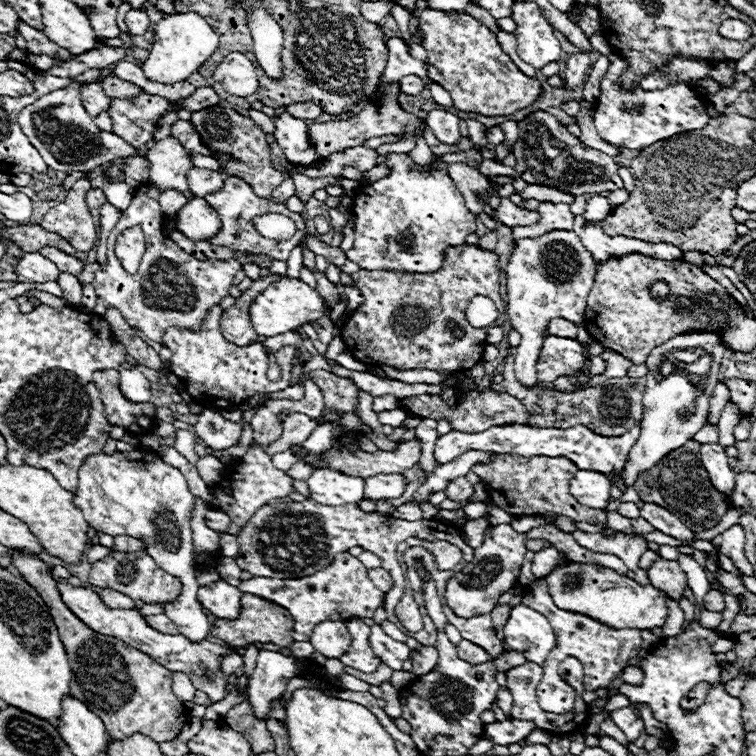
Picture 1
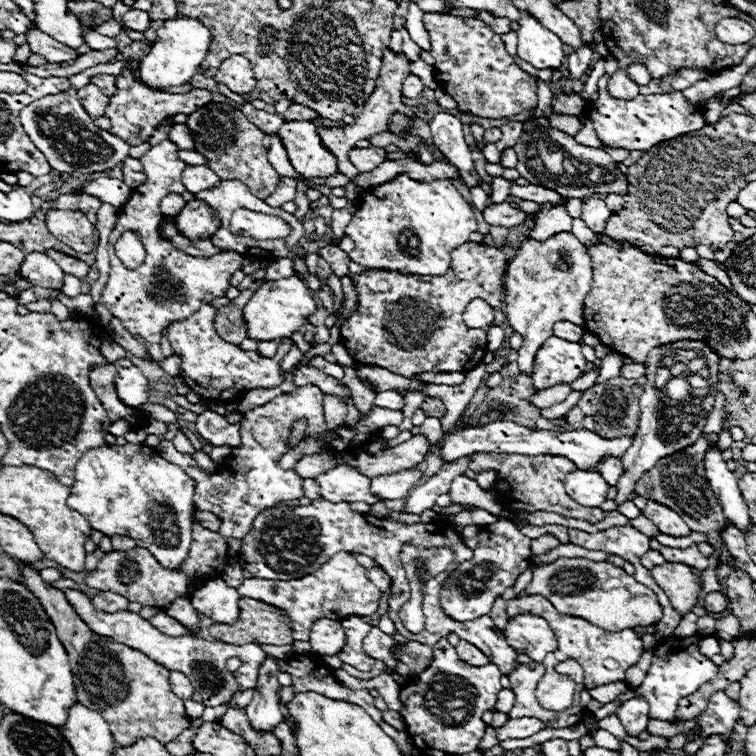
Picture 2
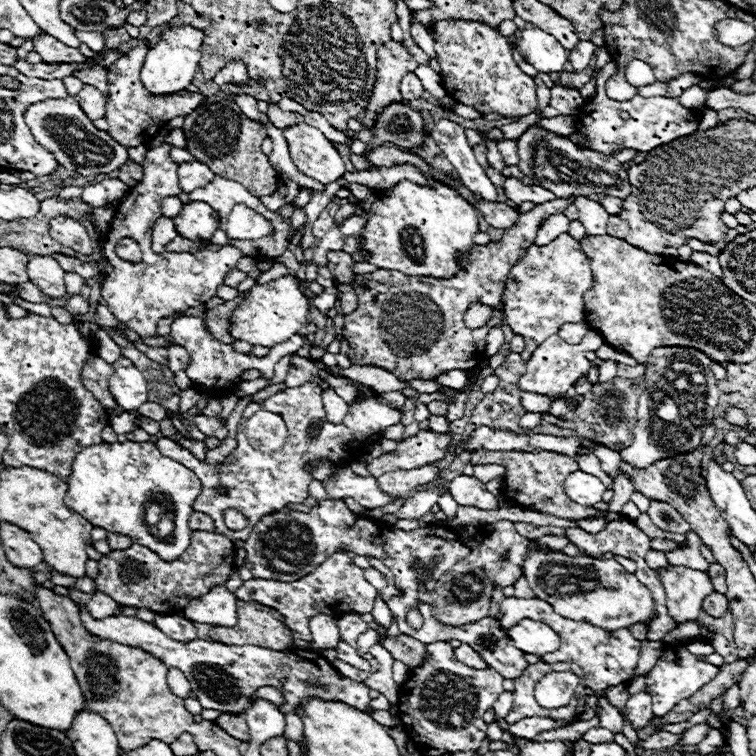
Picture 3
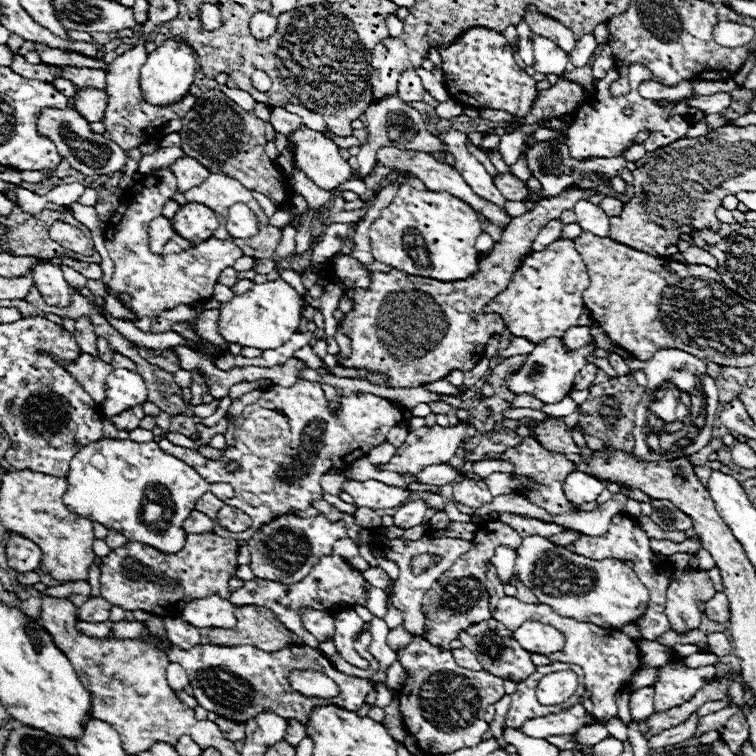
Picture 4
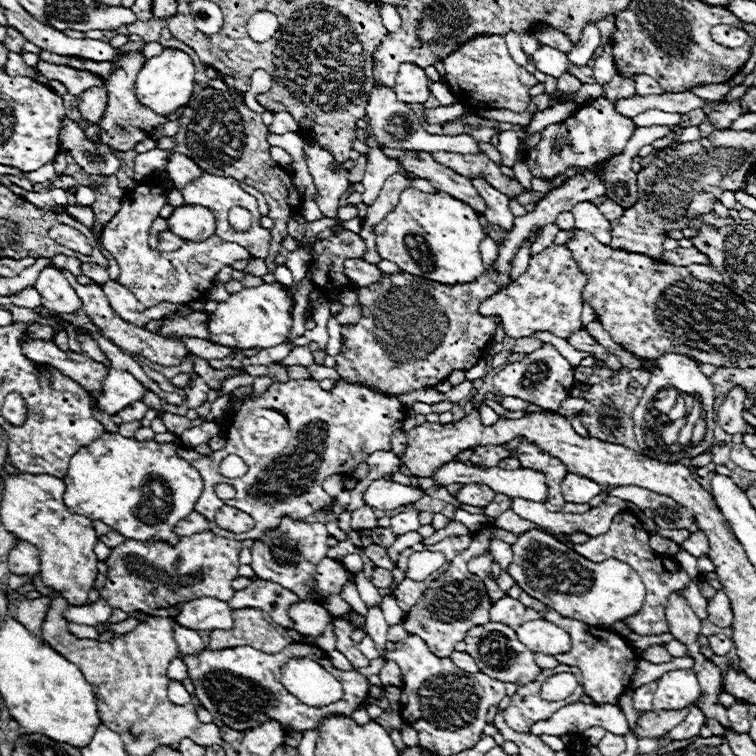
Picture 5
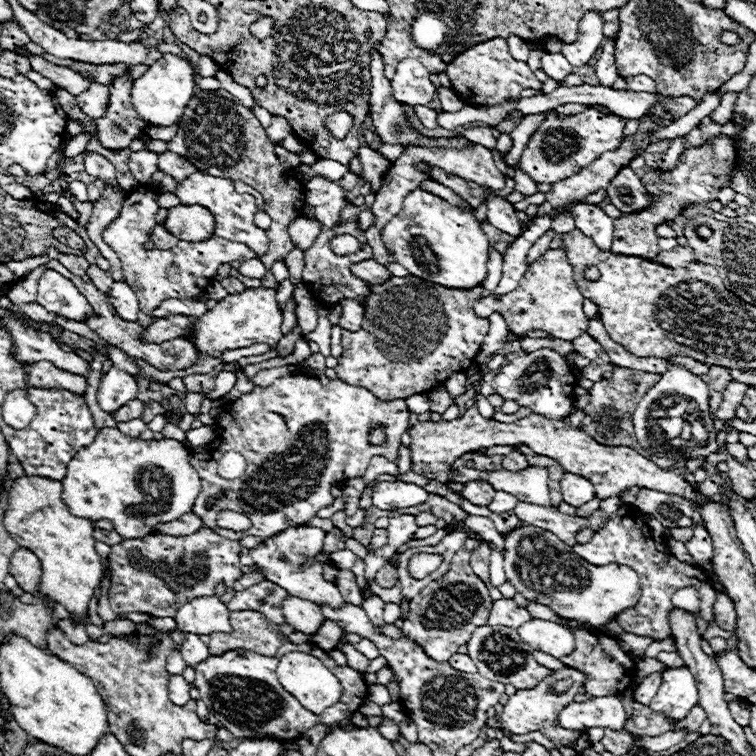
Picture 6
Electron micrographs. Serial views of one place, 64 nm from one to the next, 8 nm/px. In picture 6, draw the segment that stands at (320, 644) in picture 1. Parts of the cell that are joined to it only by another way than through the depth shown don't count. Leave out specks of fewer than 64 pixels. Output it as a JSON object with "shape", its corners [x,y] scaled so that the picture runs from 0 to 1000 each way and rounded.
{"shape":[[[381,788],[373,796],[373,812],[378,825],[384,825],[392,836],[402,836],[402,839],[415,839],[429,823],[421,799],[392,788]]]}

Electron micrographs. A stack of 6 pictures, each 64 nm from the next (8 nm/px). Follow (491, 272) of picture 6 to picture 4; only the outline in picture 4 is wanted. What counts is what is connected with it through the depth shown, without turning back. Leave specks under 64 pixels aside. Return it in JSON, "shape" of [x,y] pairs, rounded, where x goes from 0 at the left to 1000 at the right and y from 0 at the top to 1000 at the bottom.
{"shape":[[[638,307],[638,310],[632,312],[632,317],[630,317],[630,331],[632,331],[638,339],[643,339],[643,336],[651,333],[651,328],[653,328],[653,317],[651,317],[643,307]]]}

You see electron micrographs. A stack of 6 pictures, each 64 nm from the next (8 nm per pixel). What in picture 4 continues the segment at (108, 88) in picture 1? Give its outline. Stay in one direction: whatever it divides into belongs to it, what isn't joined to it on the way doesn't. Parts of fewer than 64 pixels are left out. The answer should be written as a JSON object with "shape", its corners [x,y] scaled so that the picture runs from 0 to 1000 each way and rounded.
{"shape":[[[82,90],[82,103],[93,106],[101,114],[101,122],[114,114],[140,116],[140,98],[122,90]]]}

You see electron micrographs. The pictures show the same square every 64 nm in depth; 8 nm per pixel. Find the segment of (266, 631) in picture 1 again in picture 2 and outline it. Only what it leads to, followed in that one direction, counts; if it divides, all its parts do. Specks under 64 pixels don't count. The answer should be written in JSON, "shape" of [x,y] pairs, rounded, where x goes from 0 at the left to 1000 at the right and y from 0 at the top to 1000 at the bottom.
{"shape":[[[317,791],[317,815],[312,825],[280,825],[278,839],[299,852],[378,854],[389,849],[386,831],[376,812],[360,810],[357,799],[328,791]]]}

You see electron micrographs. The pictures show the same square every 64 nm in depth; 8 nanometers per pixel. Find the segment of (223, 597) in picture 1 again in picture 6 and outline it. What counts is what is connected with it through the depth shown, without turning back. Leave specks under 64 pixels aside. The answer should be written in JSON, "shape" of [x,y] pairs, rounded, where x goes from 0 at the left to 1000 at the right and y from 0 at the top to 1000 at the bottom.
{"shape":[[[272,788],[272,791],[259,791],[243,799],[233,810],[230,820],[235,833],[267,841],[280,836],[307,836],[302,815],[304,810],[291,794]]]}

